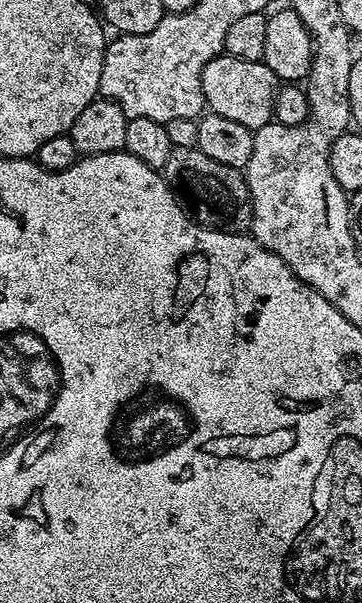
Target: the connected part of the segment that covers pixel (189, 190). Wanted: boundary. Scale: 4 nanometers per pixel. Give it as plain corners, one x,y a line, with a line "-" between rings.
197,148
173,149
167,159
163,176
177,202
193,220
209,229
224,233
245,233
253,224
251,191
245,182
245,174
235,167
226,167

